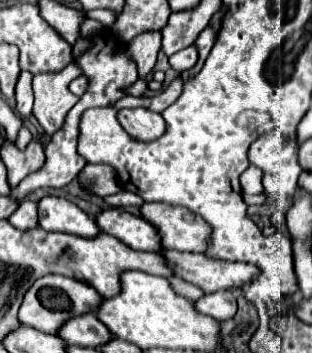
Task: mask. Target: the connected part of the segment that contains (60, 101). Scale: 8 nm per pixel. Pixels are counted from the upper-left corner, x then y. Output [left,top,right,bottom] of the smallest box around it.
[33,63,81,135]

